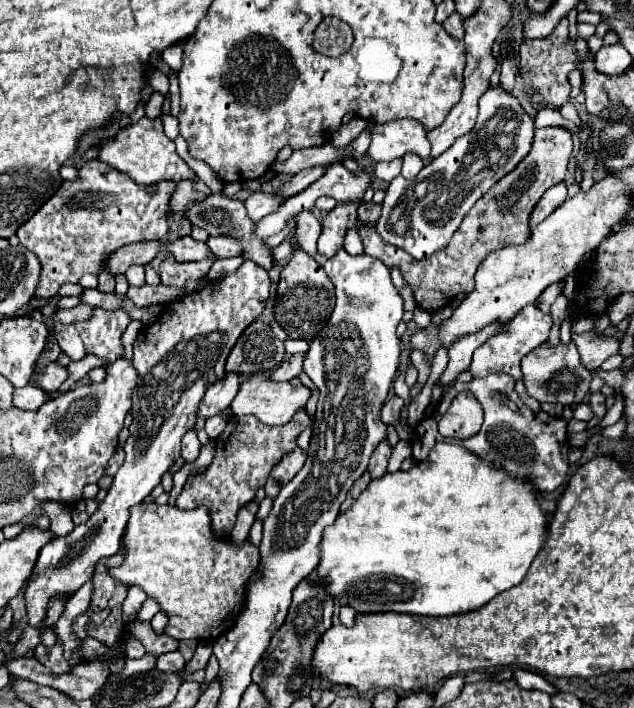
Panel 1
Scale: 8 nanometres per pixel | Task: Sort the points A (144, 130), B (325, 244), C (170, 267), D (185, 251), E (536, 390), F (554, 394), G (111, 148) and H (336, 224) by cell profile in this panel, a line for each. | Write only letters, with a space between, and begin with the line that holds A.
A G
B H
C
D
E F

